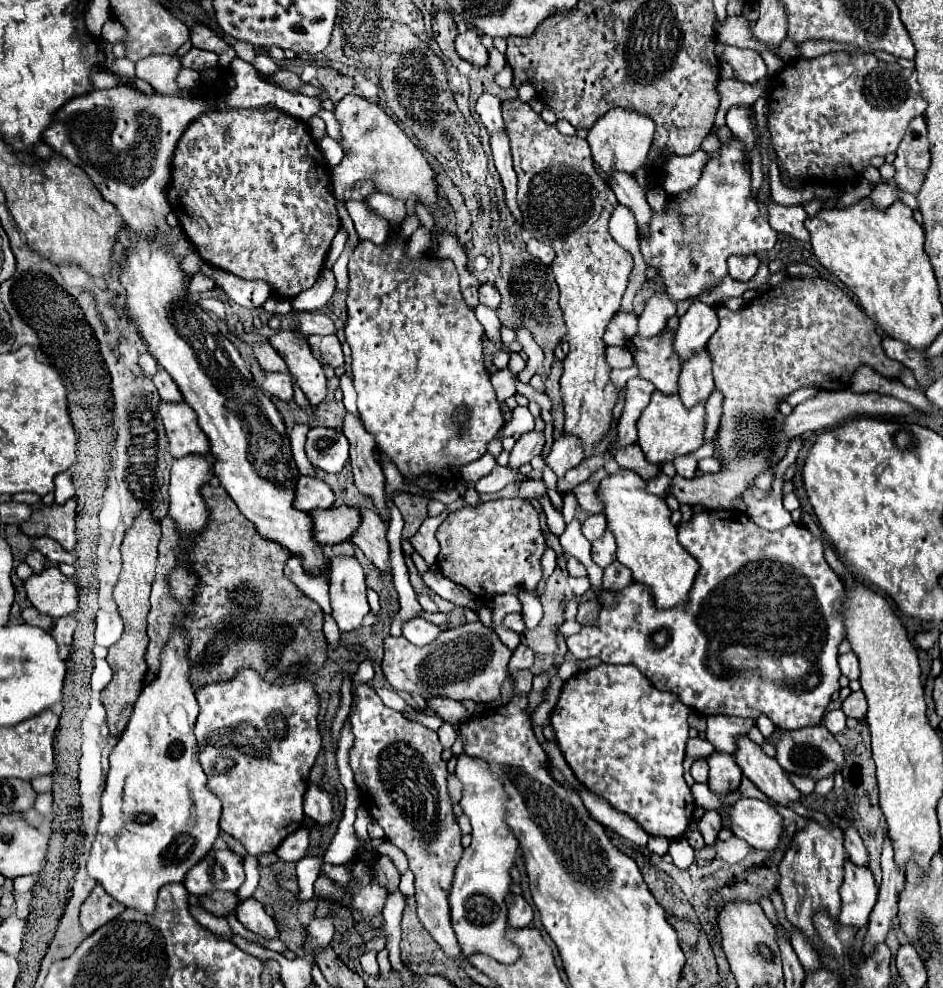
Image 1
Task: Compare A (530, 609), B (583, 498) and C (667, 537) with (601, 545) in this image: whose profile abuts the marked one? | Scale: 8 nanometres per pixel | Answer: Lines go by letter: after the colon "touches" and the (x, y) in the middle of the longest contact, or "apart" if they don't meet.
A: apart
B: apart
C: touches (614, 542)

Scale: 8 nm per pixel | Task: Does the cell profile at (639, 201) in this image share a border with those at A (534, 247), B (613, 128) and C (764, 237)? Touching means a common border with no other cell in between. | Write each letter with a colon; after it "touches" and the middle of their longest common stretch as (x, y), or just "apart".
A: apart
B: touches (622, 172)
C: touches (648, 228)

